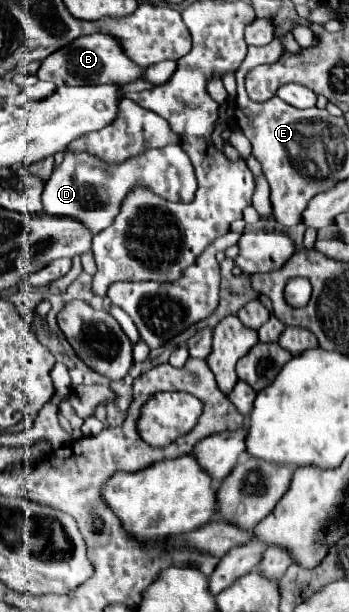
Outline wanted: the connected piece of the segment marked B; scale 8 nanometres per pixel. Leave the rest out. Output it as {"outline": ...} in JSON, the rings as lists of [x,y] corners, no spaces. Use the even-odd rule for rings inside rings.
{"outline":[[[91,34],[91,36],[83,36],[77,38],[75,42],[71,42],[69,46],[49,54],[39,68],[39,80],[49,80],[55,86],[85,86],[85,84],[129,84],[133,80],[137,80],[141,74],[141,68],[125,58],[125,52],[121,50],[119,42],[111,36],[105,34]]]}

